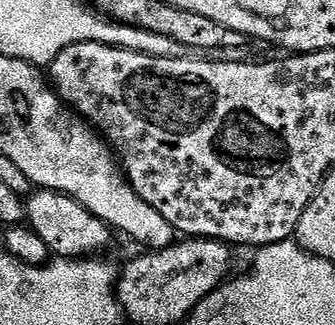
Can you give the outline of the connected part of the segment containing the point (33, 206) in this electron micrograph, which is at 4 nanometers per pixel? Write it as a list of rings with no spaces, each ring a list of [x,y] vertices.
[[[33,190],[26,199],[26,221],[32,225],[33,233],[53,251],[53,256],[65,259],[99,256],[114,236],[113,228],[94,217],[77,199],[57,191]]]

